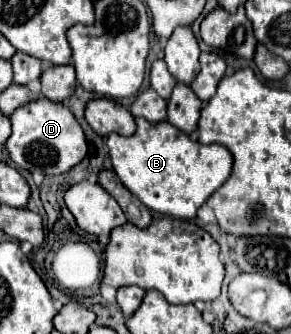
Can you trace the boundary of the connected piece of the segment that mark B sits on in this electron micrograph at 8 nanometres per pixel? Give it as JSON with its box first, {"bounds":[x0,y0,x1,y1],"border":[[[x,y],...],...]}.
{"bounds":[108,117,232,219],"border":[[[142,117],[136,119],[136,133],[130,137],[122,137],[118,133],[108,135],[108,153],[112,159],[112,167],[118,175],[118,179],[152,211],[168,217],[180,217],[180,219],[194,219],[198,207],[230,177],[232,171],[232,153],[222,145],[200,145],[198,141],[192,141],[186,133],[178,131],[172,123],[150,123]]]}

